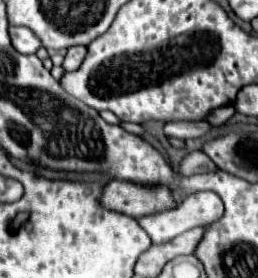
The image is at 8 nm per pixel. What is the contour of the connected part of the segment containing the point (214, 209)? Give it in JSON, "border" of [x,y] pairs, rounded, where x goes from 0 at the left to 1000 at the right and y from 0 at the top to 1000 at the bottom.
{"border":[[[771,687],[725,709],[686,752],[632,759],[609,773],[539,781],[539,809],[585,845],[593,874],[632,874],[702,845],[725,824],[787,809],[779,788],[849,788],[864,730],[826,687]]]}

